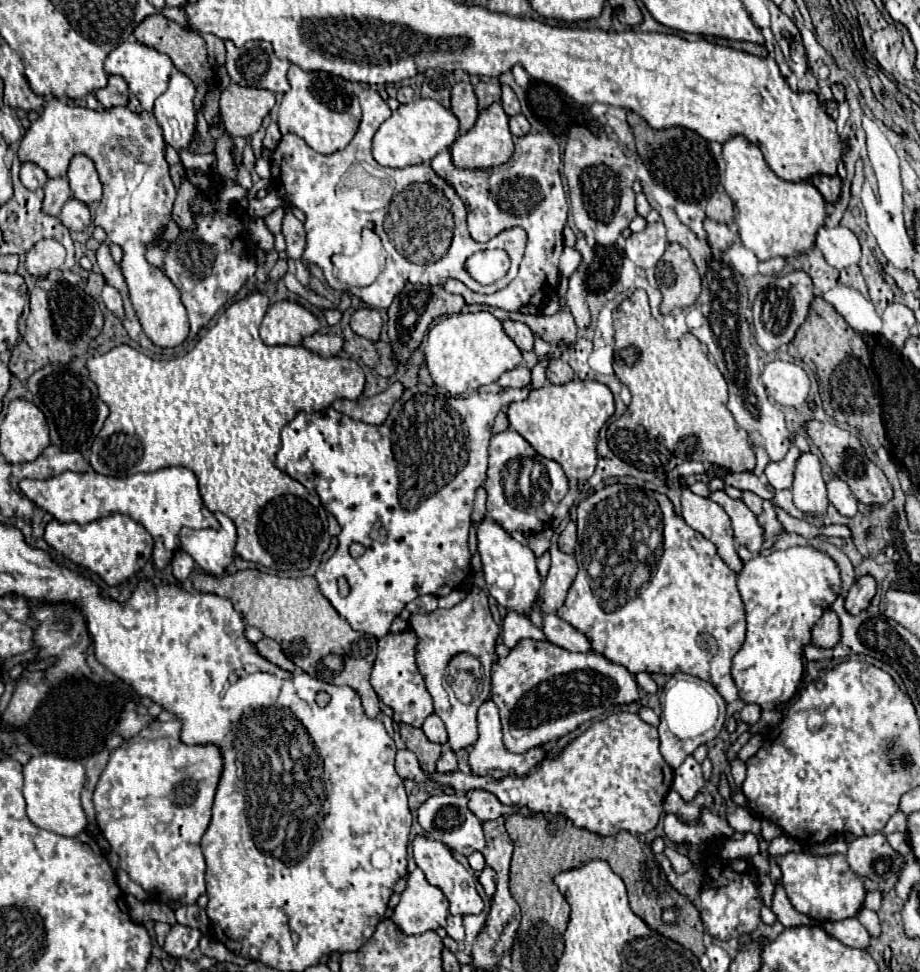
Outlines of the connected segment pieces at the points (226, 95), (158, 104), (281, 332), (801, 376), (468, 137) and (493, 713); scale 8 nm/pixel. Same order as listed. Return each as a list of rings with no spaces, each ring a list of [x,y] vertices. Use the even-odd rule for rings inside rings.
[[[233,82],[221,92],[219,100],[221,120],[233,138],[253,136],[273,106],[275,96],[269,90],[243,88]]]
[[[173,72],[169,80],[169,88],[155,100],[153,114],[157,124],[163,130],[163,138],[175,150],[187,148],[195,134],[195,86],[193,82],[181,74]]]
[[[283,300],[269,306],[261,324],[261,340],[269,346],[297,346],[303,342],[303,338],[315,334],[317,330],[319,320],[315,314],[311,314],[297,302]]]
[[[785,360],[765,364],[761,382],[767,388],[767,394],[781,406],[801,406],[810,390],[807,372],[799,364]]]
[[[495,102],[479,112],[479,118],[471,130],[457,136],[455,144],[451,146],[451,156],[457,168],[475,170],[475,168],[491,168],[505,164],[511,158],[513,150],[515,146],[513,146],[513,134],[509,132],[509,116],[505,114],[501,102]]]
[[[487,700],[479,708],[479,738],[469,752],[469,766],[473,774],[485,776],[491,770],[503,770],[513,776],[525,776],[543,758],[543,748],[533,748],[523,754],[509,752],[501,740],[501,722],[497,706]]]

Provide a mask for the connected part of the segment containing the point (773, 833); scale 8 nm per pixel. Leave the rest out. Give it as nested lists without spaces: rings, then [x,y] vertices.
[[[761,820],[761,836],[763,836],[765,840],[777,838],[779,834],[783,834],[783,830],[781,830],[777,824],[773,824],[771,820]]]

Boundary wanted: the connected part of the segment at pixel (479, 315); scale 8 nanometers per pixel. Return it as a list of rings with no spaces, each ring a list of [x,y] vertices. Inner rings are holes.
[[[467,312],[447,316],[431,326],[425,358],[435,384],[457,396],[497,382],[503,372],[517,368],[521,364],[521,350],[503,332],[501,322],[491,312]]]

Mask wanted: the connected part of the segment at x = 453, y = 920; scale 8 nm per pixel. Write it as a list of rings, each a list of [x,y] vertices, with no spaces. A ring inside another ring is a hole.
[[[449,916],[447,918],[447,934],[457,940],[457,942],[463,942],[465,940],[465,928],[463,928],[463,920],[461,916]]]

